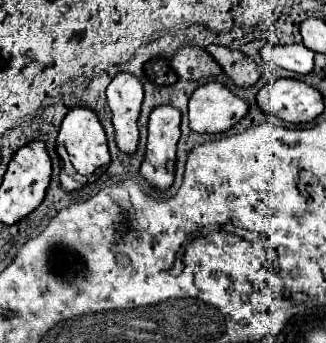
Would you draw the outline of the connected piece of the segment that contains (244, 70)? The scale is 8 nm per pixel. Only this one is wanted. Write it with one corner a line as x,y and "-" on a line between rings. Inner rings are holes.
210,45
210,47
206,47
206,51
216,59
216,63
234,81
234,85
250,87
250,85
254,85
258,81
260,65
254,63
242,51
228,49
224,45

